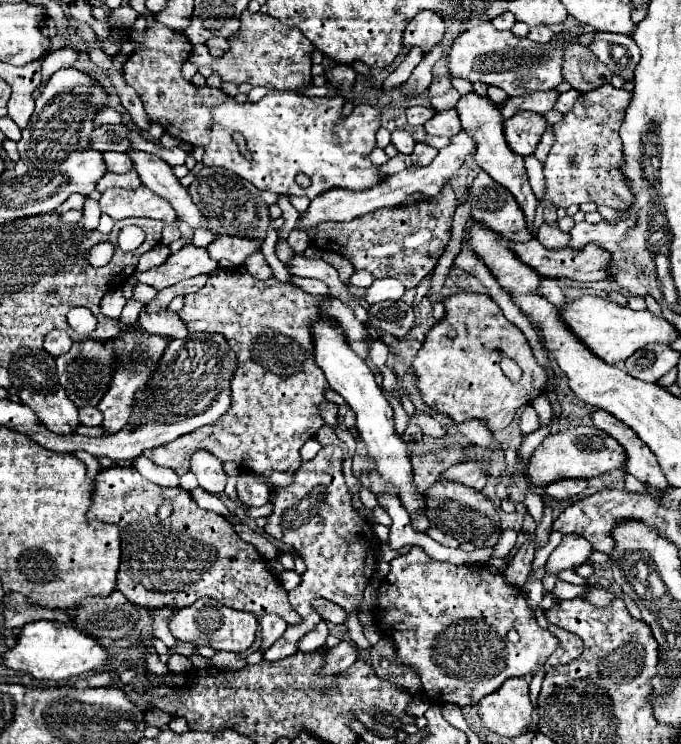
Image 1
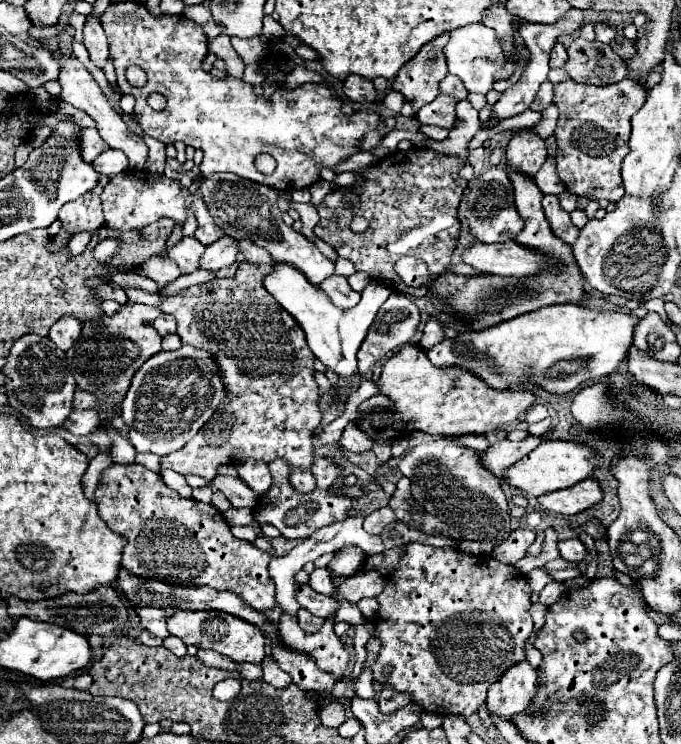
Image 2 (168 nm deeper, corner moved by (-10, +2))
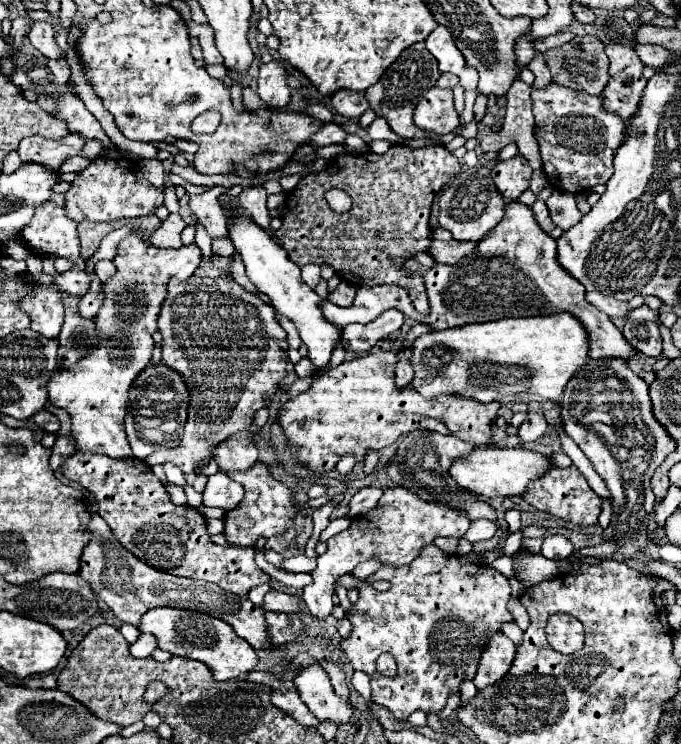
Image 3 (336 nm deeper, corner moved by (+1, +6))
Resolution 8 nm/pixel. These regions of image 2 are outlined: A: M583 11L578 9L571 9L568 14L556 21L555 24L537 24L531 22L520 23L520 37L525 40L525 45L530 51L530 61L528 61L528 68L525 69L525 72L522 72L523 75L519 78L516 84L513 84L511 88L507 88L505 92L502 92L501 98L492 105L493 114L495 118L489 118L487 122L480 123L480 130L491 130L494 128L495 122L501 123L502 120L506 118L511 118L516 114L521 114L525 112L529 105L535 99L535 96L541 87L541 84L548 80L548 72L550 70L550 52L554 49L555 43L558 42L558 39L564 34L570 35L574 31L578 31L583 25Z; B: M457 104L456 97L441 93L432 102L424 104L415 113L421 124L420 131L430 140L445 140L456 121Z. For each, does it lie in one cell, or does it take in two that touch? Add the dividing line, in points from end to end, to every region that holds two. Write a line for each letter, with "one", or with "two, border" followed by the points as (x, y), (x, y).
A: one
B: two, border (421, 125), (434, 124), (449, 129)

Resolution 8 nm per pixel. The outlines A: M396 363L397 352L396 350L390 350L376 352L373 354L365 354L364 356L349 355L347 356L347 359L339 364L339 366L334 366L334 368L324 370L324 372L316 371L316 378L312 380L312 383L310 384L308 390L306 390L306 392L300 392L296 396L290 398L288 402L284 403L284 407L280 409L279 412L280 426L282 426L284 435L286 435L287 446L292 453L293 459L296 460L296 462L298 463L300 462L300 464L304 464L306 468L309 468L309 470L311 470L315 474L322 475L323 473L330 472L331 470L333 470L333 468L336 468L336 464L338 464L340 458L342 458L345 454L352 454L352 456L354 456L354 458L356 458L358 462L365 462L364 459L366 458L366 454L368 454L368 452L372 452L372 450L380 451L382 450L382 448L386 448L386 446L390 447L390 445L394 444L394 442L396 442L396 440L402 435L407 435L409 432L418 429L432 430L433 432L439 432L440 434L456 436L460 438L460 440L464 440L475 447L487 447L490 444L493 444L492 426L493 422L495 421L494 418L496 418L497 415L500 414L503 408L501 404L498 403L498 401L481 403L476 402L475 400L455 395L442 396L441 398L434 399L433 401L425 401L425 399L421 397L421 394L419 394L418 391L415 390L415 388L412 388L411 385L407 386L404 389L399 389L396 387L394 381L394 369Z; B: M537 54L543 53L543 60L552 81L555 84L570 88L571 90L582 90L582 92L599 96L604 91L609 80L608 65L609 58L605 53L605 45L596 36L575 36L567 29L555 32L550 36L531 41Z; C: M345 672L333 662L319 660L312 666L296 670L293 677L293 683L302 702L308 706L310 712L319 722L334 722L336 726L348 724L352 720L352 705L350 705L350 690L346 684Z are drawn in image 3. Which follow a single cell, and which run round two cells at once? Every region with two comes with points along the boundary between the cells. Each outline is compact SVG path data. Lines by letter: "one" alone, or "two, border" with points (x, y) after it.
A: one
B: two, border (575, 37), (558, 47), (551, 47), (542, 52)
C: two, border (319, 662), (319, 665), (329, 678), (333, 691), (348, 701)

